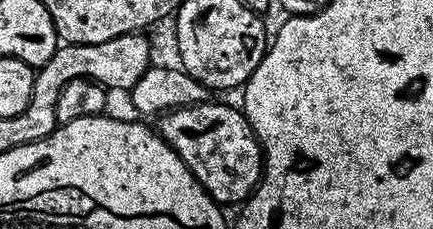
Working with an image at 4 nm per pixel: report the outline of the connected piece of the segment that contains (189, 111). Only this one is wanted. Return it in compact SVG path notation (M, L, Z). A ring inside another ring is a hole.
M206 101L164 112L160 119L161 138L167 141L167 145L171 145L171 149L175 149L199 185L203 185L205 192L218 205L244 204L261 182L263 170L261 143L245 119L244 110L237 108L236 111L225 103Z

